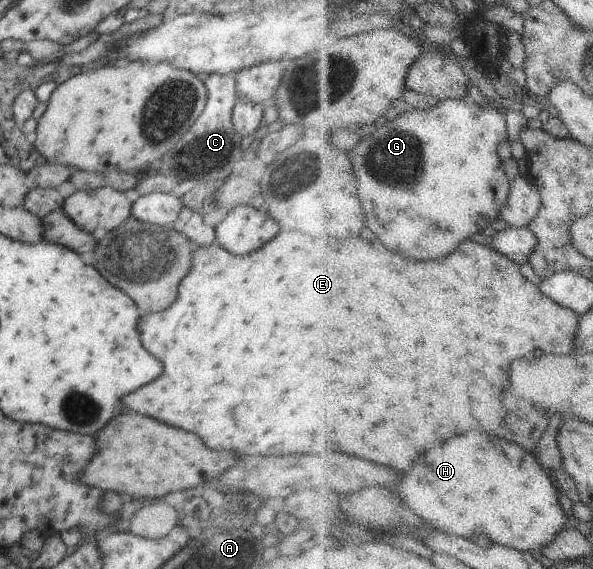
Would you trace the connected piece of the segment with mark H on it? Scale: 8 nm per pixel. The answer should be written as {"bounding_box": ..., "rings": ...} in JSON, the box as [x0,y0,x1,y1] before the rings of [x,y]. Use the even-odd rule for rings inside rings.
{"bounding_box":[400,431,571,553],"rings":[[[470,431],[466,435],[450,439],[442,449],[430,449],[416,459],[416,465],[406,471],[406,479],[400,485],[400,497],[410,505],[422,519],[438,530],[451,534],[474,537],[486,533],[494,543],[532,553],[546,553],[569,530],[571,517],[562,509],[560,495],[556,495],[554,477],[540,463],[537,455],[530,455],[522,445],[510,443],[502,437],[492,437],[482,431]]]}

